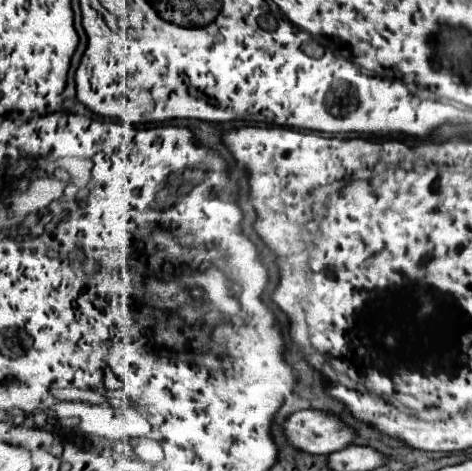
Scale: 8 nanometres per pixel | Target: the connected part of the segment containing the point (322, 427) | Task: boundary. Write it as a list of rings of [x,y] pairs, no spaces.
[[[314,409],[292,413],[282,429],[290,447],[310,455],[330,455],[348,447],[356,437],[336,415]]]

